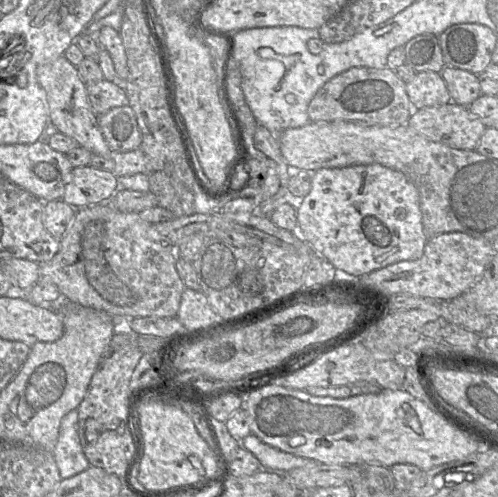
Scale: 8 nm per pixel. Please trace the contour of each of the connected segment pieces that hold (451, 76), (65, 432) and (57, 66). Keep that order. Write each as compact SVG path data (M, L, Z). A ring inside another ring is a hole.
M445 66L441 72L451 101L469 107L482 93L477 75L472 72Z
M78 410L67 413L61 420L53 456L62 479L70 478L89 468L78 435Z
M61 55L55 60L38 66L36 71L39 84L46 92L49 115L58 132L74 138L78 144L87 148L93 154L112 157L103 133L99 126L99 115L93 110L88 95L86 83L78 73L77 67Z

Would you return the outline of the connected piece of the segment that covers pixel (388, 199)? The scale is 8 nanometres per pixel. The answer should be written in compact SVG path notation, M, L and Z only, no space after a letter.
M378 163L316 170L309 193L295 201L295 208L297 232L303 240L337 270L351 276L362 276L400 261L419 259L428 241L417 188L402 172Z

